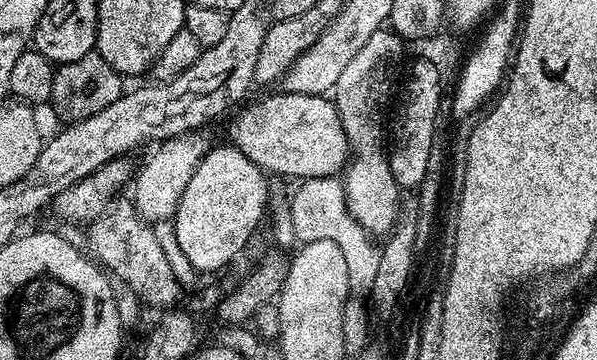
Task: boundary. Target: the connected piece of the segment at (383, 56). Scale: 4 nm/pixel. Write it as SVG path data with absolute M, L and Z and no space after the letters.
M381 28L372 33L369 40L362 45L355 57L349 61L332 91L332 101L337 108L351 150L351 158L345 167L343 181L347 213L367 233L375 234L374 232L378 232L382 234L381 236L387 235L393 229L400 212L400 208L398 208L400 188L395 184L395 178L392 176L389 164L389 157L385 148L384 150L382 148L381 140L384 132L381 126L378 125L378 120L382 108L390 100L398 64L402 56L402 46L404 46L404 40L398 34L395 34L393 29Z

